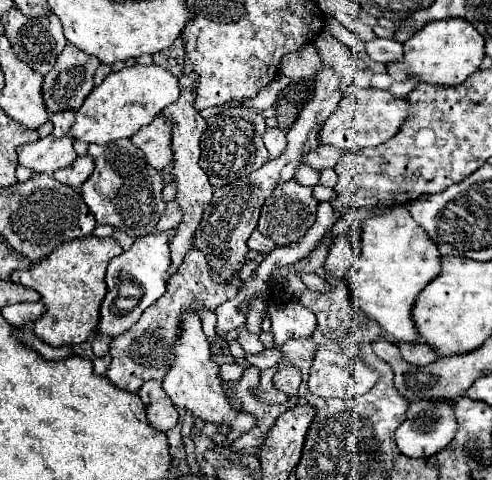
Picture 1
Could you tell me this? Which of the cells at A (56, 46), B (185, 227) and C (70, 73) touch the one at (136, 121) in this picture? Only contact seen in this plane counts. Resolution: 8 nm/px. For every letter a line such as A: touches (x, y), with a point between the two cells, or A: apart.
A: apart
B: touches (178, 96)
C: touches (84, 98)

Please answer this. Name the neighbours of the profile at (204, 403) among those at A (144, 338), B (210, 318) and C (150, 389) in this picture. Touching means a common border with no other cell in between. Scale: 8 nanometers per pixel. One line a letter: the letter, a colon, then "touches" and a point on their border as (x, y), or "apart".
A: touches (177, 340)
B: touches (203, 331)
C: touches (167, 395)

